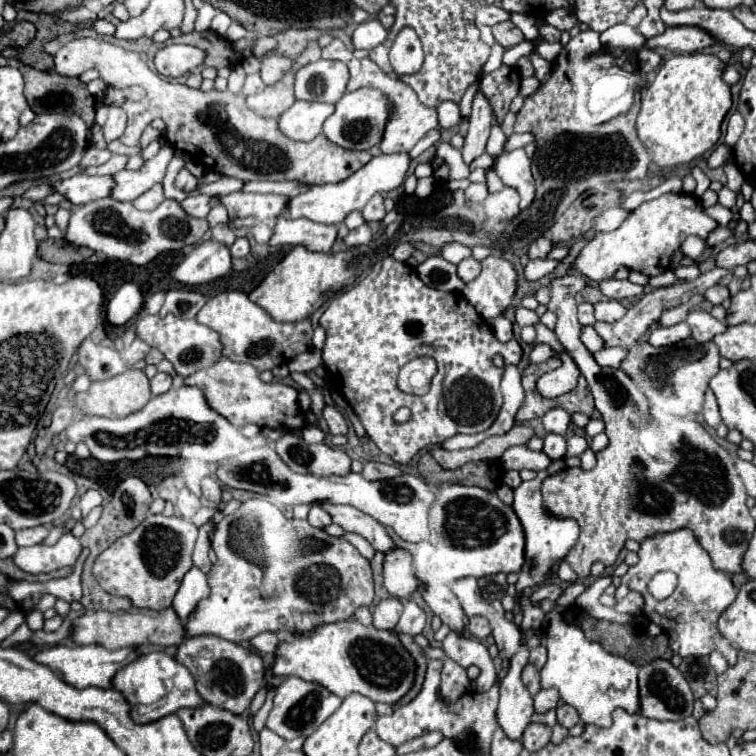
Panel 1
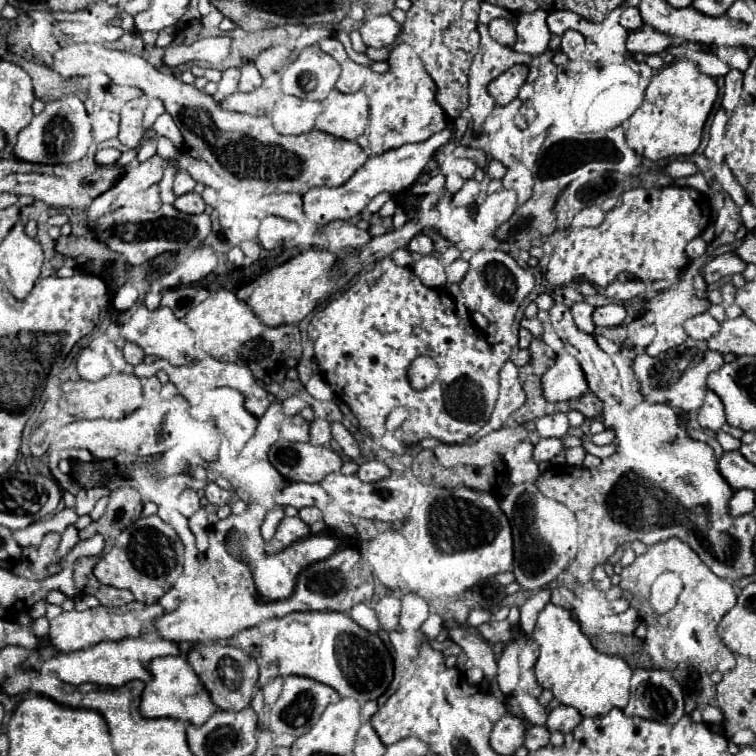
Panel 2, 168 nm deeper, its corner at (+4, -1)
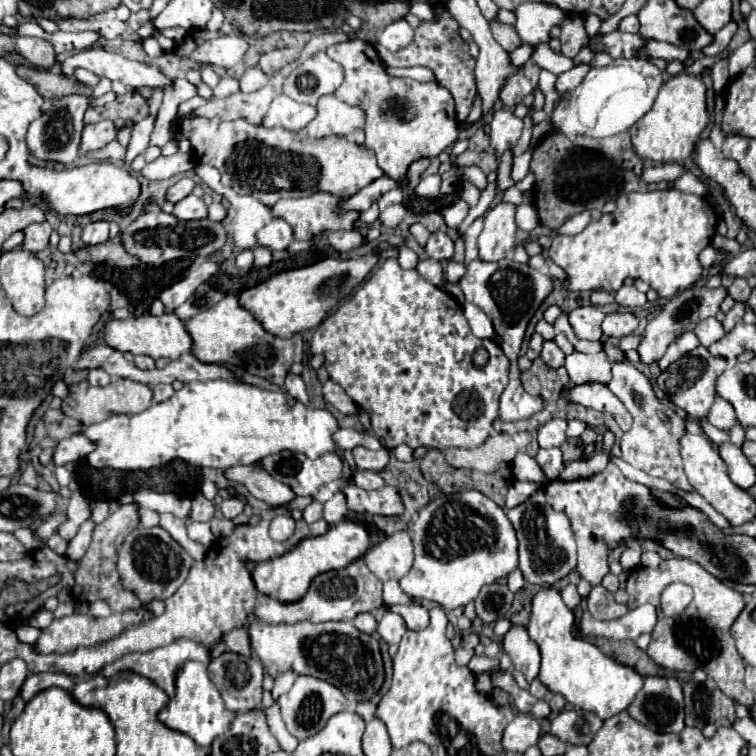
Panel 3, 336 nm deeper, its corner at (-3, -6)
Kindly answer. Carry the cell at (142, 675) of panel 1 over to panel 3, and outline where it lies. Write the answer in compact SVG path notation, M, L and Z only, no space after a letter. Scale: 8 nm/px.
M188 661L178 669L176 693L168 701L168 705L158 713L158 719L166 727L186 733L188 737L192 737L196 741L196 745L200 745L204 749L208 749L210 743L228 729L228 725L234 717L236 715L230 709L226 709L216 685L210 681L210 677L206 673L206 663L200 663L200 661Z

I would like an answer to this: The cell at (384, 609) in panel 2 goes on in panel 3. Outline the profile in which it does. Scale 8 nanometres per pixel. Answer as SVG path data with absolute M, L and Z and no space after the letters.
M390 609L384 611L382 619L378 621L378 629L380 637L386 641L386 643L398 643L402 639L402 635L406 633L406 625L404 625L404 619L398 615L398 613L392 613Z

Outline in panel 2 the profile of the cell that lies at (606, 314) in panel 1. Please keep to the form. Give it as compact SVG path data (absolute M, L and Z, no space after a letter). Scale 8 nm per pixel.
M611 302L611 304L599 306L593 312L595 326L619 326L619 324L625 322L625 318L627 318L625 306L619 304L619 302Z

